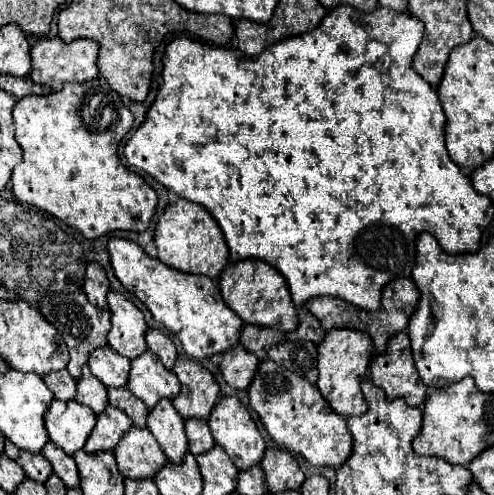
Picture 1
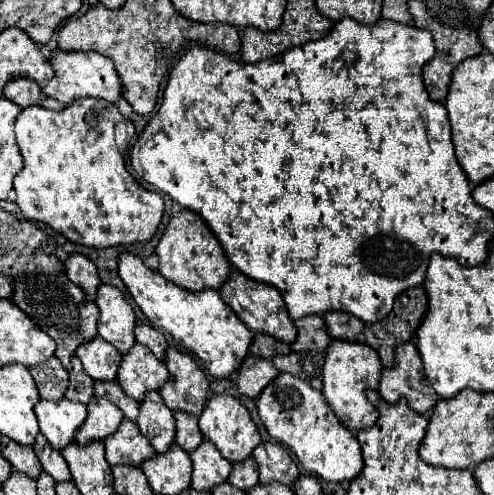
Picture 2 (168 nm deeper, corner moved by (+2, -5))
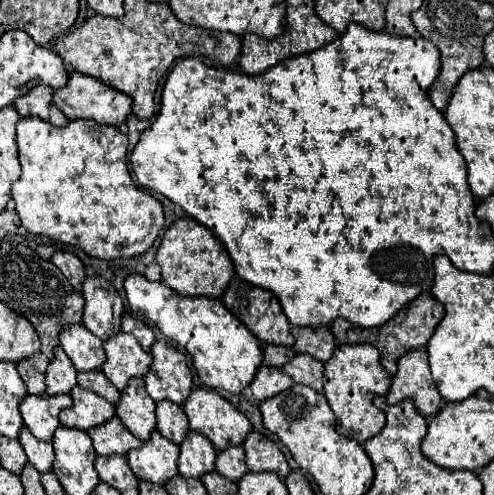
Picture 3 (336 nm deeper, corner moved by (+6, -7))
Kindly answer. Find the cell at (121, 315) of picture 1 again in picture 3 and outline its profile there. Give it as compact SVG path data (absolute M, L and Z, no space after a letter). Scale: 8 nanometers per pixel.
M87 277L83 281L83 297L83 325L103 341L119 335L125 307L115 287L103 277Z

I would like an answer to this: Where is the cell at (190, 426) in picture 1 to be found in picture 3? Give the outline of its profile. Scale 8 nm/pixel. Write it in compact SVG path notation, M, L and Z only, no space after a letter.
M159 401L157 403L157 431L171 439L173 443L181 445L185 441L185 435L189 433L189 421L181 405L169 403L169 401Z

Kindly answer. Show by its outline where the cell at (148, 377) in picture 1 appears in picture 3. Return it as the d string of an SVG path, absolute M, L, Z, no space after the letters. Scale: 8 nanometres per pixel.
M119 333L117 337L105 341L107 361L103 363L101 371L105 377L119 389L125 389L125 383L133 377L145 377L153 363L151 355L141 349L137 339L129 333Z

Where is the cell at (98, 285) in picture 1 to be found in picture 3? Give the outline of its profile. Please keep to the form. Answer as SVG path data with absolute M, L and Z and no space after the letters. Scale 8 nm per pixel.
M57 251L53 257L51 257L51 261L61 269L61 273L71 281L71 285L77 289L77 291L81 291L81 285L83 285L83 281L85 281L85 267L83 267L83 263L79 261L79 257L77 255L73 255L73 253L65 253L65 251Z

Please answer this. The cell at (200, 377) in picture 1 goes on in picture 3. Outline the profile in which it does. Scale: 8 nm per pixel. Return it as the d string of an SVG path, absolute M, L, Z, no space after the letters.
M157 341L151 347L151 355L153 365L151 371L145 375L147 393L155 401L167 399L177 405L183 405L193 385L193 375L187 365L187 357L165 341Z

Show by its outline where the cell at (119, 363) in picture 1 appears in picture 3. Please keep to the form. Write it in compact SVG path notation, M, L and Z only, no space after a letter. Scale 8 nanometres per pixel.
M85 325L67 327L61 331L61 347L67 357L73 361L77 371L93 371L101 369L105 363L105 347L103 341L97 339Z

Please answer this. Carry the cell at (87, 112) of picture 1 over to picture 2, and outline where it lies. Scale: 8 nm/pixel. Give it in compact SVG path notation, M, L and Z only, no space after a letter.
M81 99L63 111L45 107L23 109L15 121L15 137L25 159L25 167L15 175L17 205L25 219L41 221L53 231L65 235L69 241L85 247L115 247L151 241L163 217L163 199L159 193L143 189L125 167L125 153L129 151L135 127L109 101Z

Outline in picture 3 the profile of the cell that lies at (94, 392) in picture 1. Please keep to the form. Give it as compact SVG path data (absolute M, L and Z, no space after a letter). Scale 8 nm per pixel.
M55 349L55 359L47 367L47 393L49 395L67 395L77 385L77 371L71 365L71 359L61 351Z

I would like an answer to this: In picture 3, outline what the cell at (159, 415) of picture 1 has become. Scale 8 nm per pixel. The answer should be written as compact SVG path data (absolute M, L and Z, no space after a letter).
M143 379L129 381L129 385L121 391L121 401L115 409L117 417L125 423L125 427L141 441L147 441L157 429L155 401L145 391Z

